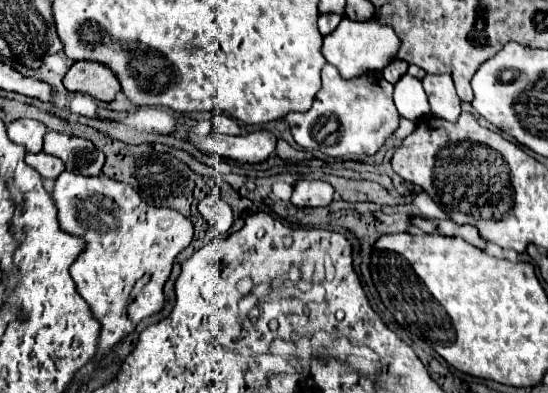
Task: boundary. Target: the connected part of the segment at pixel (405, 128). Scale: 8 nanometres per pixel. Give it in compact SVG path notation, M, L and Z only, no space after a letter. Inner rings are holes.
M400 119L400 125L398 125L398 129L392 133L392 137L396 137L396 139L406 139L406 137L414 131L414 127L416 127L416 123L412 123L412 121L408 121L408 119Z

